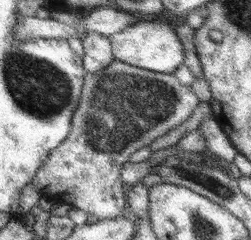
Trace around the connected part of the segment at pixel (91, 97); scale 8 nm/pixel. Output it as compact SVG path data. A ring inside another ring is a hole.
M117 60L95 74L87 74L83 85L83 96L79 108L73 113L72 130L68 138L62 145L51 150L48 159L37 169L32 183L45 198L55 204L69 204L89 215L94 214L99 221L119 218L123 215L123 210L127 209L122 176L119 176L123 173L123 162L127 162L135 150L147 147L155 138L185 122L199 106L199 98L191 86L183 84L173 74L158 73Z

